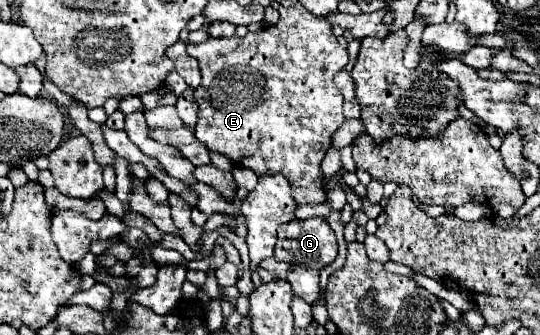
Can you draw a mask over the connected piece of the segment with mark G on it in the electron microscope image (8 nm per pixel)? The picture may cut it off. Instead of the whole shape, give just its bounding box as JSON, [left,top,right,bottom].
[275,217,337,269]

